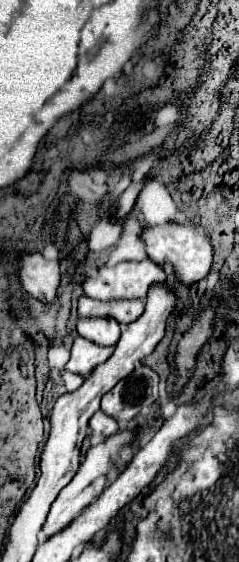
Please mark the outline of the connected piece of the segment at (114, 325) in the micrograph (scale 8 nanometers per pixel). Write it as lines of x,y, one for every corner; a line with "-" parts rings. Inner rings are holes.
78,317
76,331
98,345
116,345
120,337
120,325
112,317

